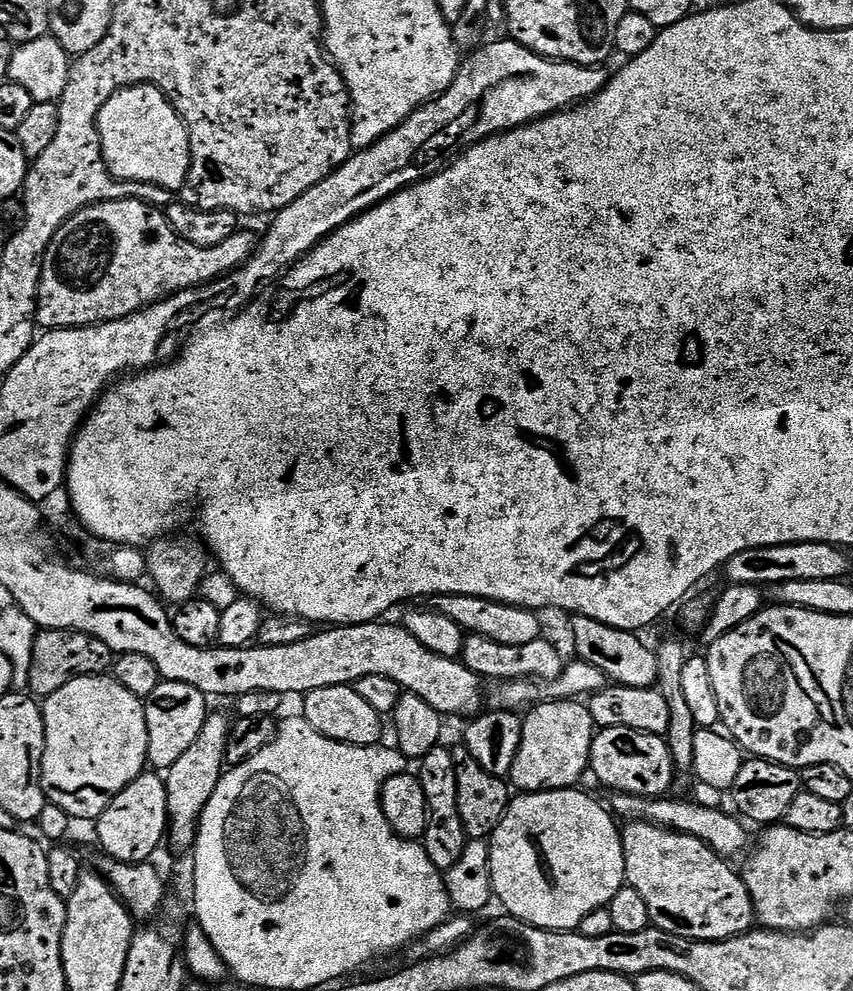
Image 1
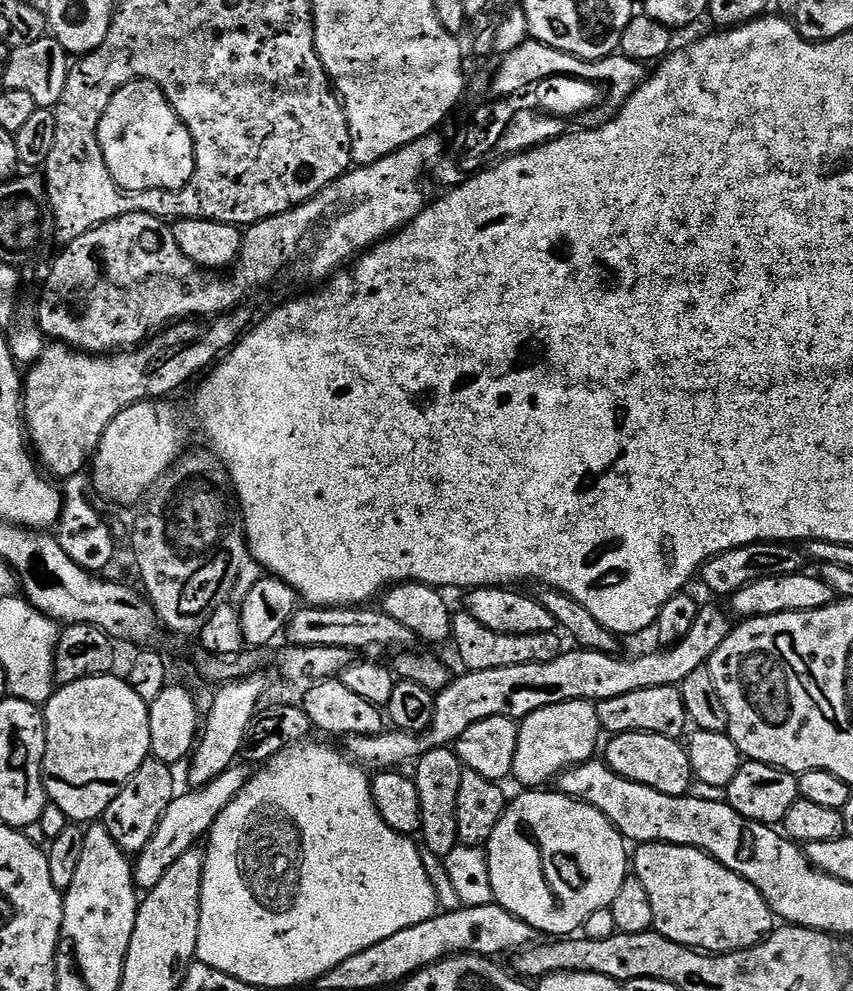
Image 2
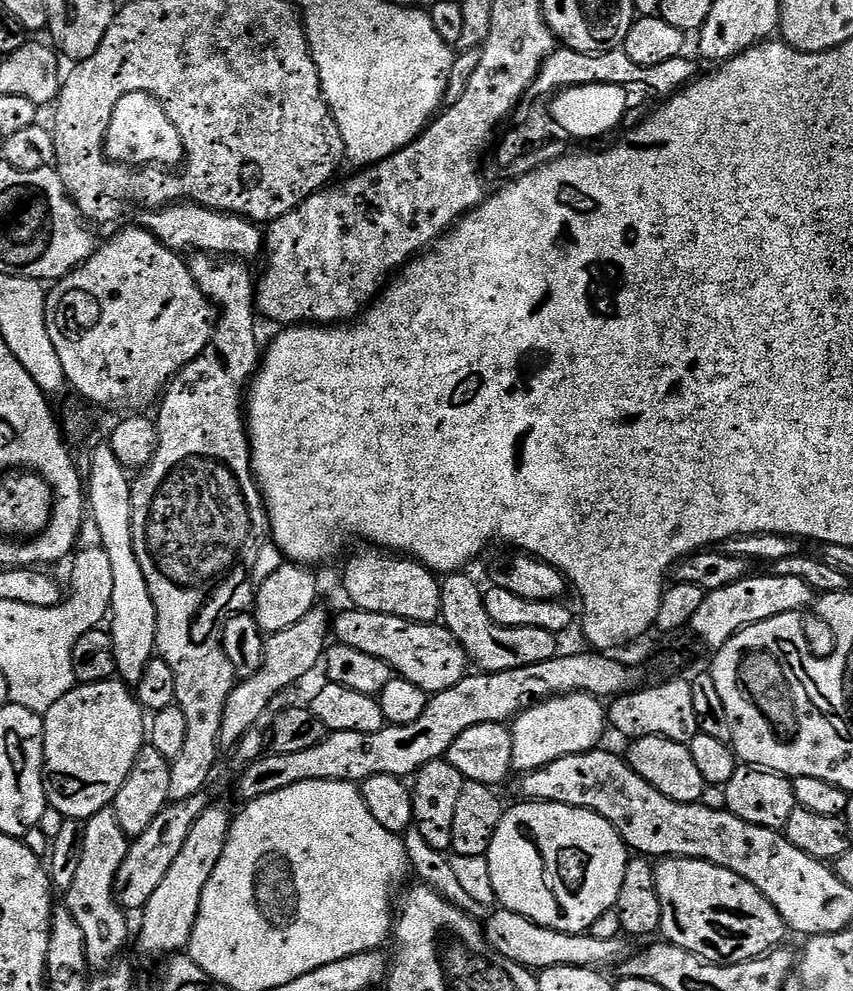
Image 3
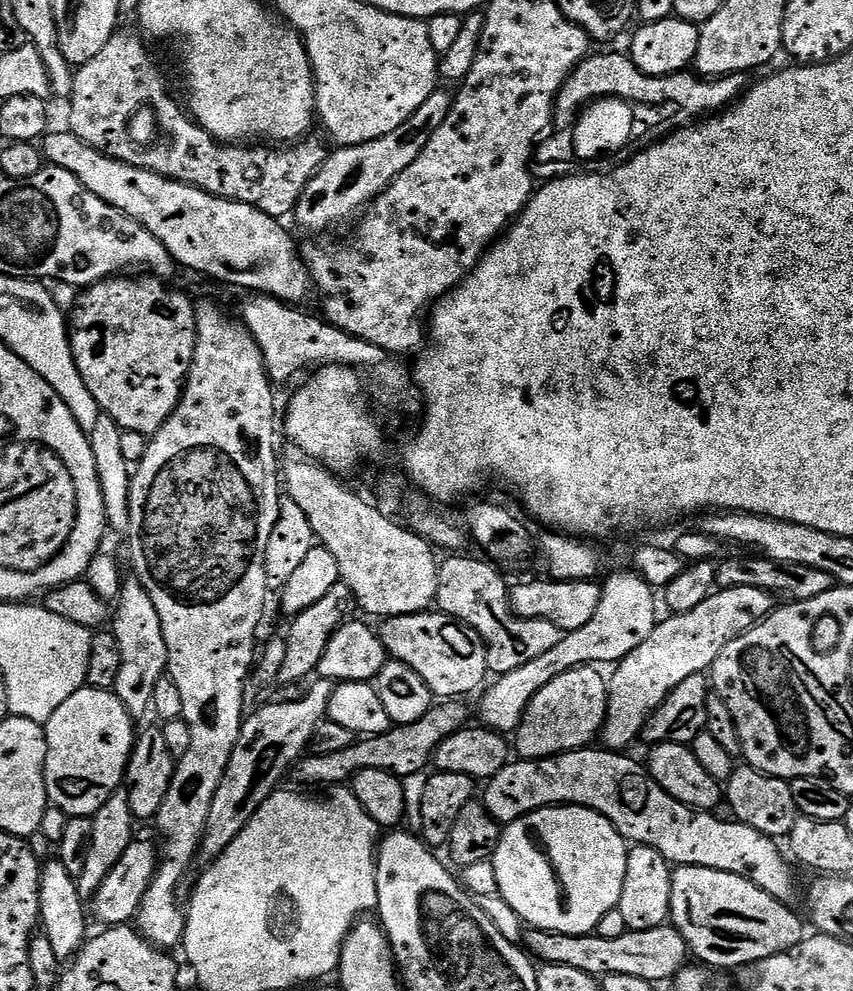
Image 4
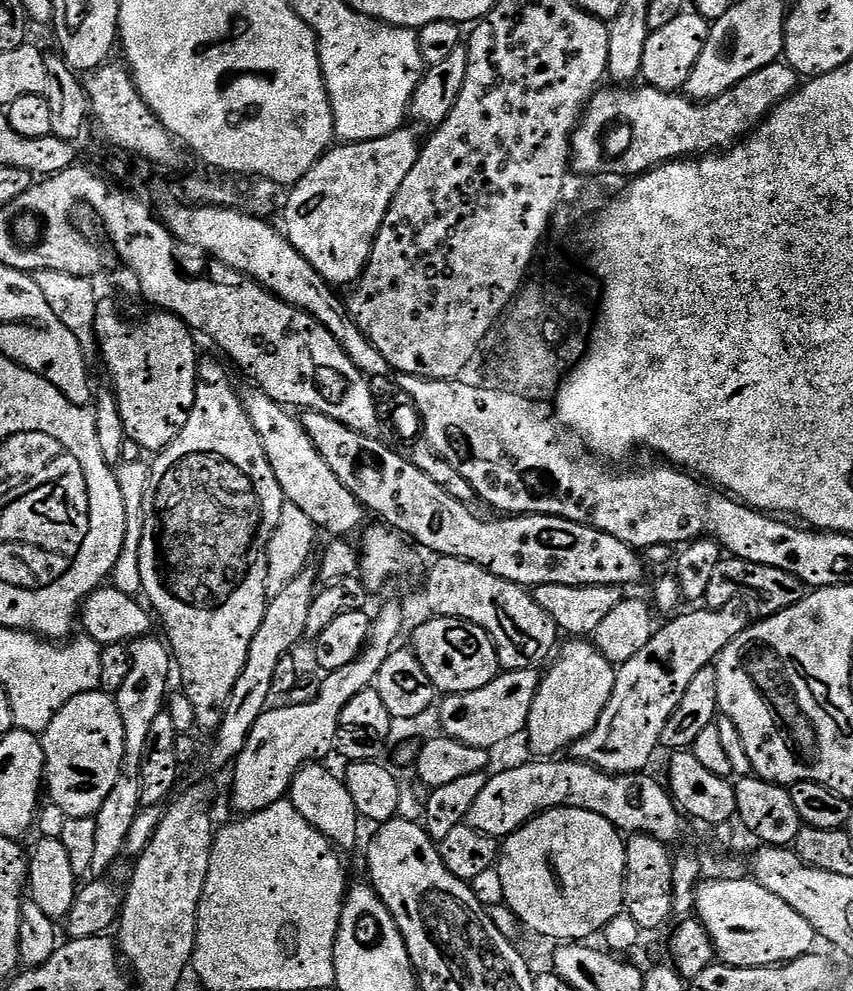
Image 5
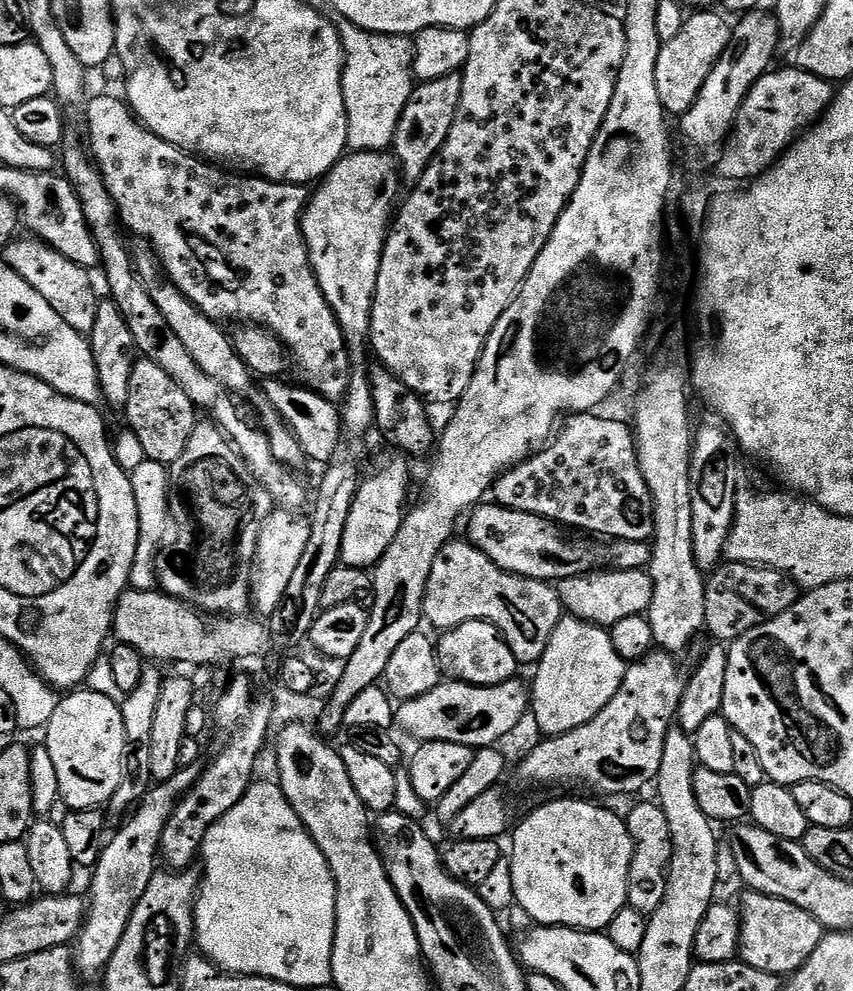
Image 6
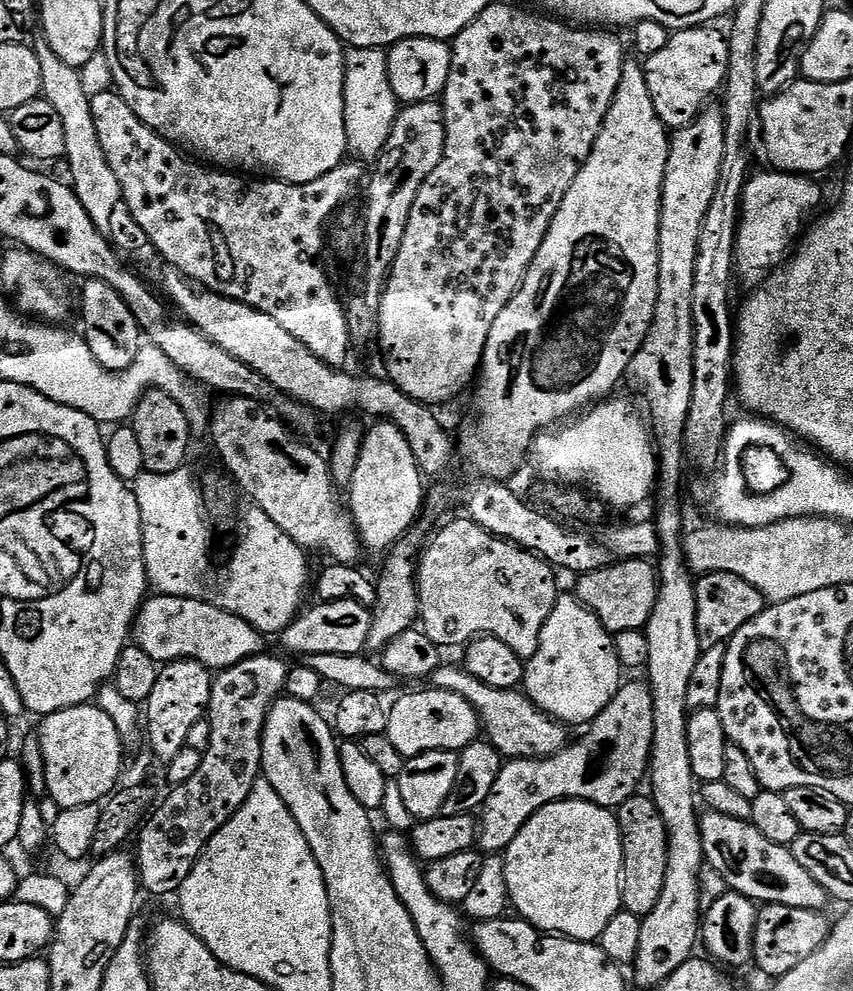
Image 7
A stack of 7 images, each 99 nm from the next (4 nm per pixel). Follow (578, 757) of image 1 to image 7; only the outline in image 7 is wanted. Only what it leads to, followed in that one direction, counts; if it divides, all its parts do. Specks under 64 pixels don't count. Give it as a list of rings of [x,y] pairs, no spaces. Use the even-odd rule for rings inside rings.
[[[564,594],[556,601],[556,608],[542,630],[538,650],[527,661],[522,684],[526,694],[549,716],[587,726],[620,692],[620,671],[622,665],[613,633],[583,601]]]

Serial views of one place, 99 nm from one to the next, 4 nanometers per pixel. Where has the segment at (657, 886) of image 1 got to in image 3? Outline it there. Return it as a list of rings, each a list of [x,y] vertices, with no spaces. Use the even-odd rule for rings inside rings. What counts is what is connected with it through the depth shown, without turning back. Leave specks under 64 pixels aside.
[[[666,856],[655,861],[658,902],[662,906],[660,932],[663,939],[682,950],[693,952],[715,964],[737,964],[765,956],[772,948],[785,943],[784,919],[770,906],[770,902],[746,878],[734,874],[717,864],[685,856]]]

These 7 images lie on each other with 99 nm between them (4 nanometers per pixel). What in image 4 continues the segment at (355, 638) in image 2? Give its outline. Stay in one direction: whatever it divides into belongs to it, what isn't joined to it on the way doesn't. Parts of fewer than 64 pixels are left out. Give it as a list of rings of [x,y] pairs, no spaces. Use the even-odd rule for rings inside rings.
[[[429,610],[405,616],[390,616],[379,625],[380,641],[386,646],[389,657],[406,662],[410,670],[421,675],[430,686],[433,697],[464,698],[464,695],[481,689],[487,681],[488,648],[480,634],[458,618],[439,610]]]

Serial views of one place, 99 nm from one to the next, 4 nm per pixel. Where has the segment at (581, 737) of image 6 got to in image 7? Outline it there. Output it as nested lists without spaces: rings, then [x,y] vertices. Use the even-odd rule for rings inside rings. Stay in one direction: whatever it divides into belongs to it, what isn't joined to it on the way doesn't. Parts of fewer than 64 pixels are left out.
[[[625,683],[621,687],[620,692],[610,702],[610,706],[606,706],[606,710],[602,714],[598,714],[591,724],[587,725],[585,734],[581,740],[573,739],[568,747],[563,748],[561,752],[556,752],[552,756],[542,756],[540,758],[530,758],[529,760],[509,759],[507,763],[500,769],[498,782],[494,784],[494,790],[490,790],[490,798],[486,798],[482,815],[478,820],[478,844],[485,853],[503,854],[508,851],[510,842],[514,842],[514,838],[518,838],[518,830],[522,830],[522,826],[526,826],[526,822],[530,818],[534,818],[534,814],[538,814],[538,810],[542,810],[542,806],[553,804],[559,800],[588,800],[592,804],[597,804],[603,808],[619,809],[620,805],[625,804],[631,796],[637,795],[641,791],[640,783],[645,783],[646,777],[650,772],[652,762],[652,743],[656,734],[656,706],[653,699],[651,687],[647,683],[644,684],[628,684]]]

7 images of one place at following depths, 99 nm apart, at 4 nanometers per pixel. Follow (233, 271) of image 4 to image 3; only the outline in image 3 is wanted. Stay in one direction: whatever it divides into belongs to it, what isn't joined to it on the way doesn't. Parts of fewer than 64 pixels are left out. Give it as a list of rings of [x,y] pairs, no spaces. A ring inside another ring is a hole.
[[[173,202],[166,208],[145,211],[143,216],[143,227],[173,250],[188,248],[187,250],[198,252],[214,252],[218,256],[231,256],[248,262],[251,261],[251,256],[256,256],[259,252],[261,255],[266,248],[266,236],[259,223],[234,216],[230,212],[215,212],[200,204]]]

